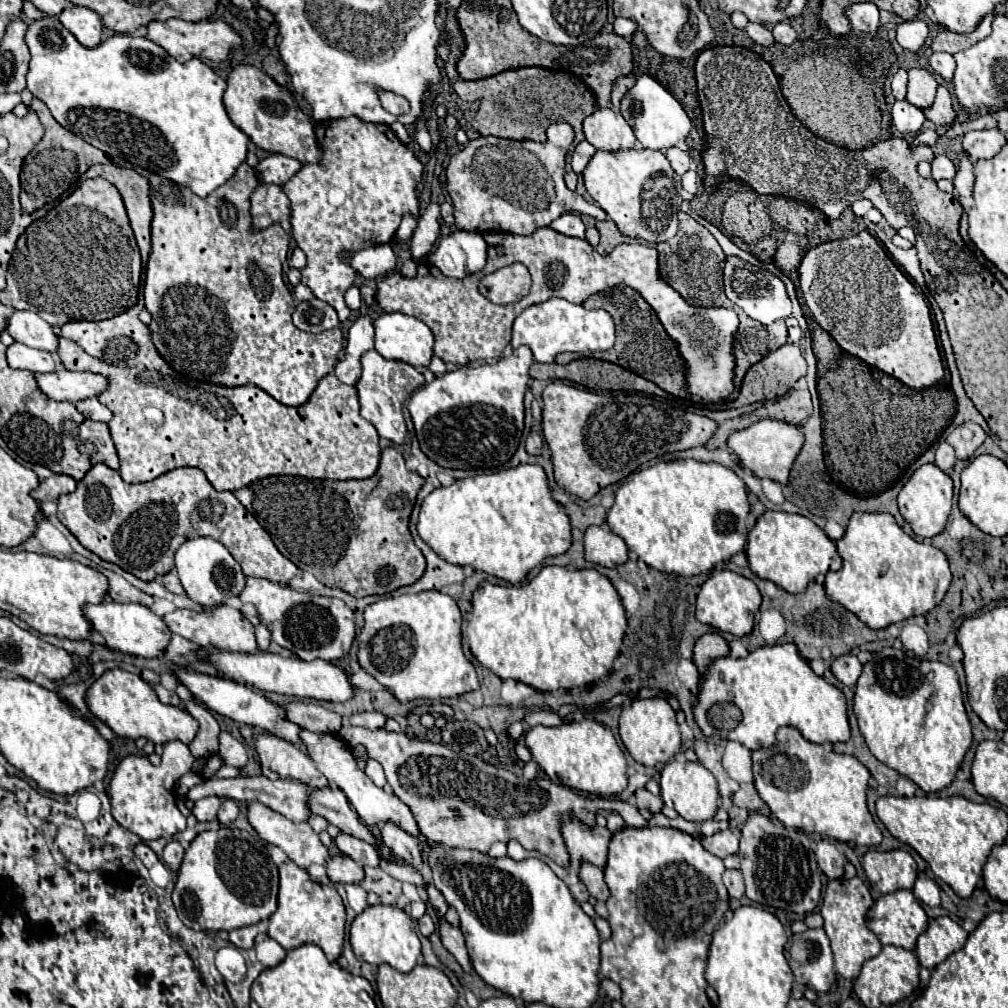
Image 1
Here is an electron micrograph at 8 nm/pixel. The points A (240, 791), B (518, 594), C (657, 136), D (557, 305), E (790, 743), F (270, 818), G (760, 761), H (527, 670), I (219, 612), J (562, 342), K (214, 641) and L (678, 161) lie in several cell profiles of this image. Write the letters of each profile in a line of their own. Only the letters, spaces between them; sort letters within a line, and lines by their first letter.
A
B H
C
D J
E G
F
I K
L

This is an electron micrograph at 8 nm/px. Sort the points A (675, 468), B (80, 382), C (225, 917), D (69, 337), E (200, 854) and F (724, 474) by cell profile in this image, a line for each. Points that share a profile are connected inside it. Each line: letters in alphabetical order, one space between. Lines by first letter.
A F
B
C E
D

